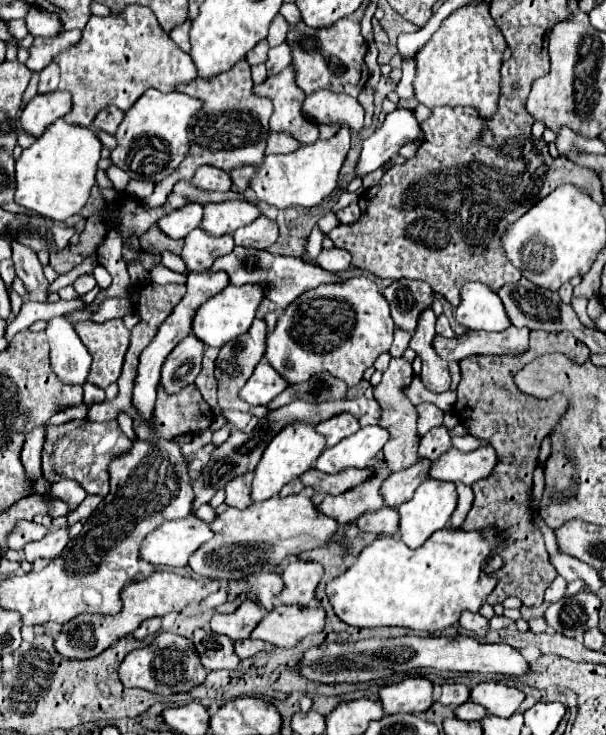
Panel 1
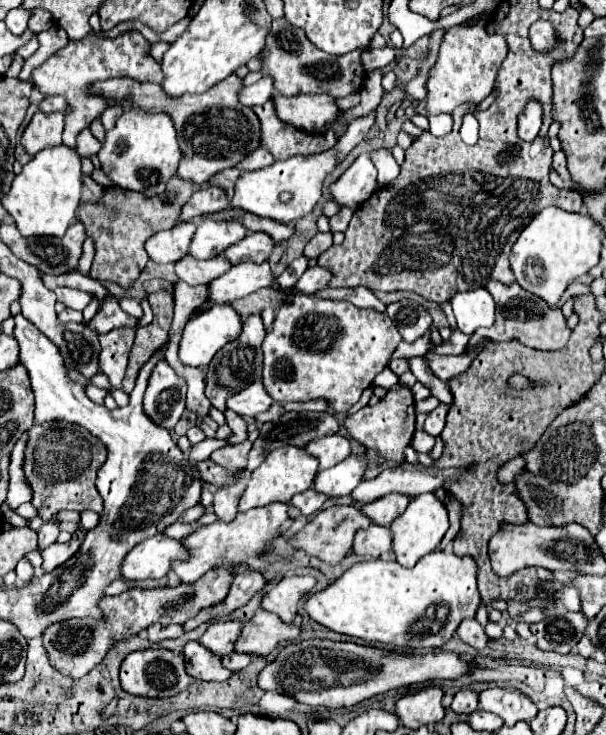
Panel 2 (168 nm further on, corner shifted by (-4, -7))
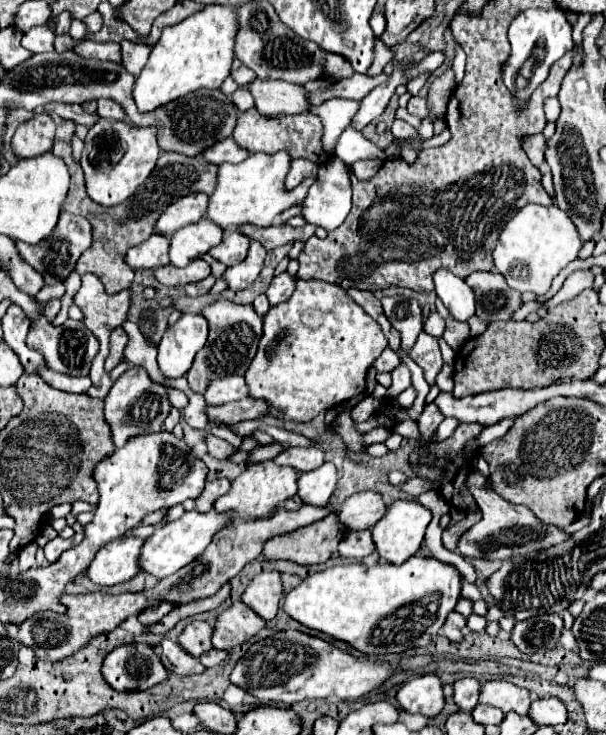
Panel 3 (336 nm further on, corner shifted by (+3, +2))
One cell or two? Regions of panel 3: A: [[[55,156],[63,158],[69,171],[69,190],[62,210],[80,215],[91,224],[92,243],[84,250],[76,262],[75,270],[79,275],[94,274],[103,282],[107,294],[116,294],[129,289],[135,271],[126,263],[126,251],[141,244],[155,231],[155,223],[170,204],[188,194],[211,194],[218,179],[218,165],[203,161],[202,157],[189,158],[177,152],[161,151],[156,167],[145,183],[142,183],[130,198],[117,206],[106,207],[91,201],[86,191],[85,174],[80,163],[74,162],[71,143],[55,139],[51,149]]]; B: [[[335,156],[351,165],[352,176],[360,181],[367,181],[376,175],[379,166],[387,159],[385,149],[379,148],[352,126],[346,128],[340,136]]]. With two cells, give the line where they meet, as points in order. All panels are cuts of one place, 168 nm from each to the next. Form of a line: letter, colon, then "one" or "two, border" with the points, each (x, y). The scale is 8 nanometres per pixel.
A: one
B: two, border (382, 161), (379, 158), (364, 159), (355, 161), (351, 165)

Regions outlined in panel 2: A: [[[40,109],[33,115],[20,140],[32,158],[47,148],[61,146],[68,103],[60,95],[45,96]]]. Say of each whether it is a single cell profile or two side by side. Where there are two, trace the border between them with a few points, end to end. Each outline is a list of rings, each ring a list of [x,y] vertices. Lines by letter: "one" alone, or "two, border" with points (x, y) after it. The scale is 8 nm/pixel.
A: two, border (39, 110), (46, 113), (60, 111), (65, 114)

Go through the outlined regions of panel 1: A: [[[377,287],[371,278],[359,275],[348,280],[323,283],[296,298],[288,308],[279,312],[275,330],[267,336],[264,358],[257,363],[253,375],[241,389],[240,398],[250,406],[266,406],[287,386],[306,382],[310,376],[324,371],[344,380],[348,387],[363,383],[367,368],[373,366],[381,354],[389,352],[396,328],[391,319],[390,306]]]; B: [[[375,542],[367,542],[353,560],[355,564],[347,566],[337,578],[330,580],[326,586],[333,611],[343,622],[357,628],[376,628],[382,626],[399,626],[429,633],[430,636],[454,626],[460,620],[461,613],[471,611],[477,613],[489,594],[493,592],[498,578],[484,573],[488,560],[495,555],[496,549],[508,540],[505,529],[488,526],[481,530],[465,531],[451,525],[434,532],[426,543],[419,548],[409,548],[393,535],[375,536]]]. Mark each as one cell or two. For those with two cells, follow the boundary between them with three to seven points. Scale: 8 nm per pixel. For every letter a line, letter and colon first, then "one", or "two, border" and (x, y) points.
A: two, border (264, 356), (276, 370), (289, 384)
B: one

